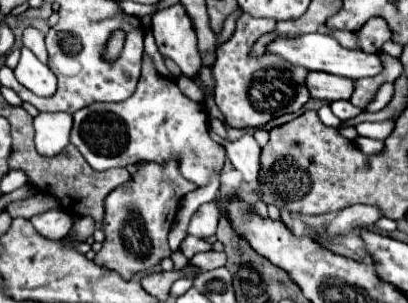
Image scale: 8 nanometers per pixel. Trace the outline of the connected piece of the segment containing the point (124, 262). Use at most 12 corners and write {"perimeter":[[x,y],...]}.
{"perimeter":[[173,158],[139,164],[105,198],[97,266],[131,280],[171,254],[195,188]]}

